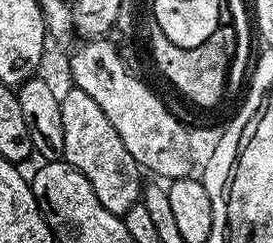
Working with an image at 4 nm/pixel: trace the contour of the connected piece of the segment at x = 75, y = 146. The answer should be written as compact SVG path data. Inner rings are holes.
M69 86L61 96L61 117L63 118L63 157L65 163L75 166L87 182L91 182L91 190L95 190L95 198L111 214L124 218L131 206L143 200L143 169L131 158L127 146L123 146L123 138L107 122L107 114L99 110L99 102L91 98L83 89Z

